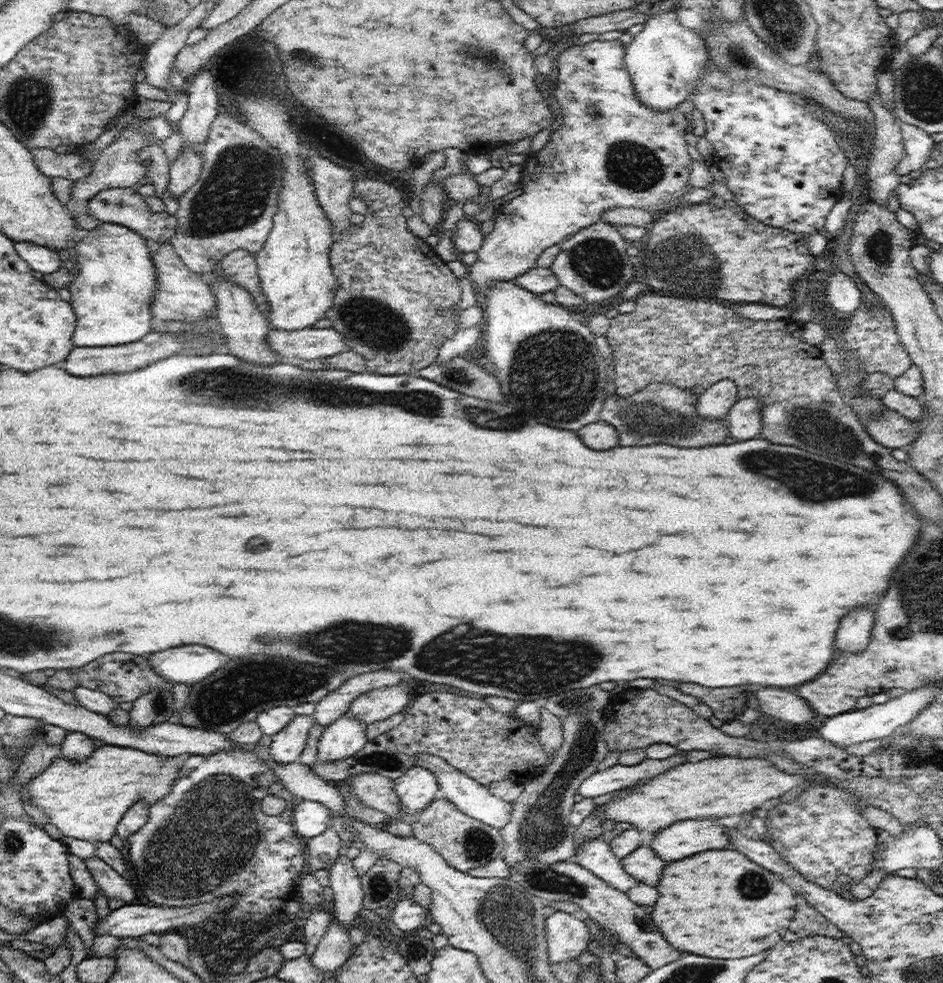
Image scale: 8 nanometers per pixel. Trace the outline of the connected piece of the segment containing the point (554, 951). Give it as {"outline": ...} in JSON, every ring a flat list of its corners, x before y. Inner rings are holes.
{"outline":[[554,910,545,920,548,960,550,964,562,961,576,961,587,949,590,930,584,921,572,913]]}

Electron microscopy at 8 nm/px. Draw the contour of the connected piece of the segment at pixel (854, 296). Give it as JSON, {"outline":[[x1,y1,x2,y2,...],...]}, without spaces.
{"outline":[[842,271,828,274,826,306,836,315,846,317,862,303,860,288]]}

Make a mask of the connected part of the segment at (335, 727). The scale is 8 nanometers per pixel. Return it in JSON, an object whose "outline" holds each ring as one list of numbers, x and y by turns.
{"outline":[[346,712,325,727,317,746,318,761,328,763,350,758,364,748,366,741,366,724]]}

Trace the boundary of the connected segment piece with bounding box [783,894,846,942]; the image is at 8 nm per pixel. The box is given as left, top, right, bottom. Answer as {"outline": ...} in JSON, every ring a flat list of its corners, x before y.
{"outline":[[795,895,797,903,796,914,788,924,787,931,783,934,786,942,795,941,805,936,824,935,841,939,846,936,835,924,832,924,823,914,820,914,810,903,802,897]]}

